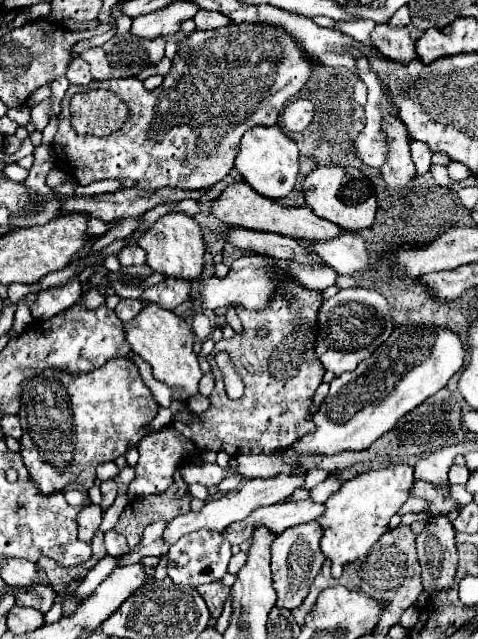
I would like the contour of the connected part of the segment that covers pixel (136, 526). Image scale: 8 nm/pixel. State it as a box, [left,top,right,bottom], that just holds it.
[114,484,190,548]

